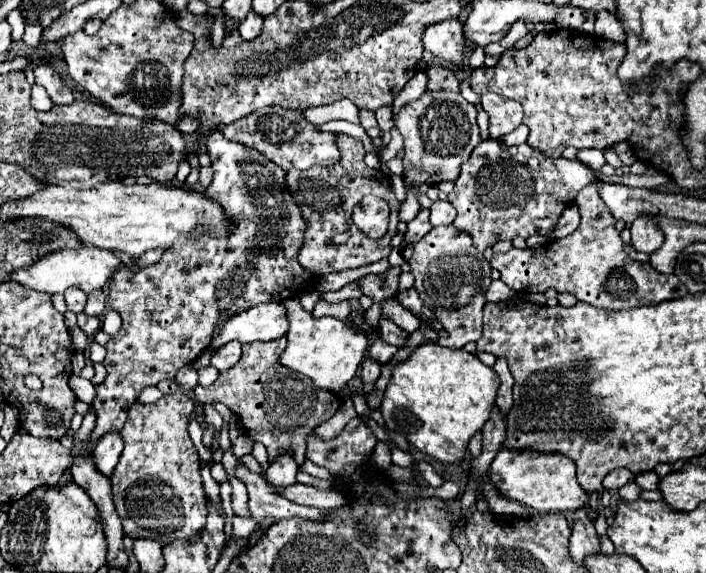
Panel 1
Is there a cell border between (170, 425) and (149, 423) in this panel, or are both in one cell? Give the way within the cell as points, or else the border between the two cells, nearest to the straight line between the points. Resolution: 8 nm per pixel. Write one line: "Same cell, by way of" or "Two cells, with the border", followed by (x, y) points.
Same cell, by way of (160, 422)

